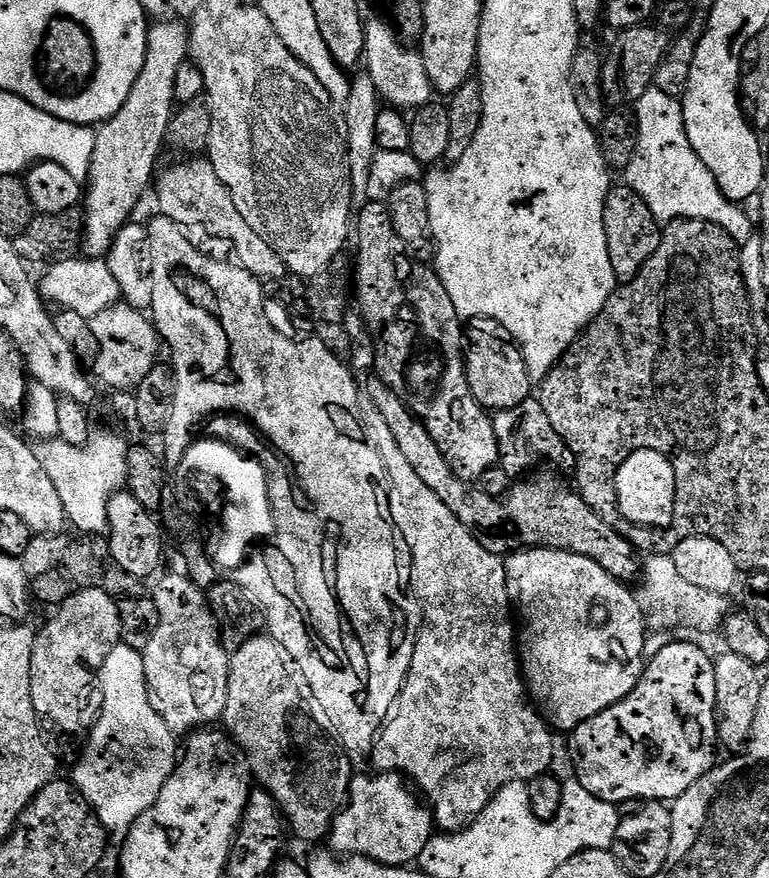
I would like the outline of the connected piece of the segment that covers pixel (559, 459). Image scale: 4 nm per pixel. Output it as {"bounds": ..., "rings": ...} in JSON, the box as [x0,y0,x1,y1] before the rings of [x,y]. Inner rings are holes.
{"bounds":[490,398,576,478],"rings":[[[529,398],[526,402],[514,406],[510,410],[502,410],[495,413],[490,422],[494,426],[496,437],[498,438],[498,446],[500,447],[498,464],[499,467],[506,470],[508,476],[520,478],[533,470],[539,469],[541,466],[551,466],[564,474],[571,473],[575,469],[576,459],[574,454],[568,449],[567,442],[560,437],[558,430],[554,430],[554,426],[550,426],[550,418],[546,418],[546,410],[542,410],[539,399]]]}

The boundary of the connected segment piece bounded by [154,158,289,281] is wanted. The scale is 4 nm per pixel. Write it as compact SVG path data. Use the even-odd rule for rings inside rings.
M207 158L189 160L192 160L189 164L172 164L165 172L163 169L155 177L154 192L156 188L156 204L160 207L157 208L159 215L170 218L185 230L201 228L206 235L213 236L216 240L225 240L230 247L236 248L237 258L235 257L235 259L238 261L239 267L245 268L250 275L283 281L289 275L289 270L282 262L282 258L278 258L276 251L266 242L262 242L262 238L258 238L258 234L254 234L254 230L250 230L250 226L246 226L246 218L242 218L242 214L238 214L238 206L234 206L234 198L230 198L230 190L226 190L222 178L218 178L218 174L214 174L214 166L211 162Z

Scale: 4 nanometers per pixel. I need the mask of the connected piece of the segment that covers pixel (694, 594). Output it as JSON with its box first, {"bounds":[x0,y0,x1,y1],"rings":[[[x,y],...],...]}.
{"bounds":[634,555,730,628],"rings":[[[649,555],[643,561],[634,595],[642,614],[652,620],[660,628],[716,628],[724,623],[724,617],[730,611],[727,595],[698,590],[698,586],[690,586],[682,574],[678,574],[678,566],[674,566],[671,555]]]}

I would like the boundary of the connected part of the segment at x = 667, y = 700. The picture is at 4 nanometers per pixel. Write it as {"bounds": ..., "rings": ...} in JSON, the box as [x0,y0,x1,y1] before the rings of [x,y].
{"bounds":[570,644,718,806],"rings":[[[668,644],[656,657],[649,659],[644,666],[644,672],[640,675],[638,686],[626,694],[614,706],[610,706],[602,714],[582,722],[575,730],[570,733],[570,747],[573,756],[574,766],[576,767],[575,779],[580,781],[590,794],[597,796],[602,802],[619,806],[627,800],[642,800],[645,802],[675,802],[679,796],[686,794],[698,778],[702,778],[717,763],[718,757],[715,756],[718,749],[718,737],[716,735],[716,666],[713,657],[708,657],[696,644]]]}

